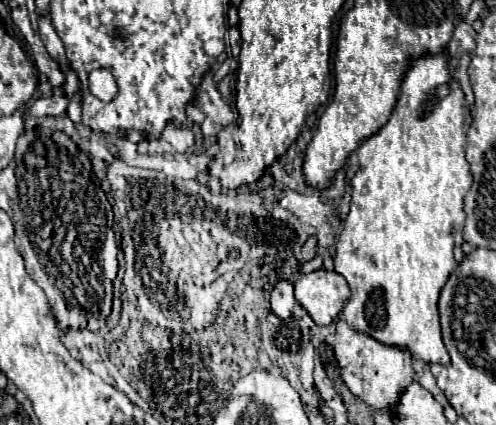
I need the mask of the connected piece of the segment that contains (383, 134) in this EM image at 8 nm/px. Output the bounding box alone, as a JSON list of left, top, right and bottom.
[334,51,472,363]

